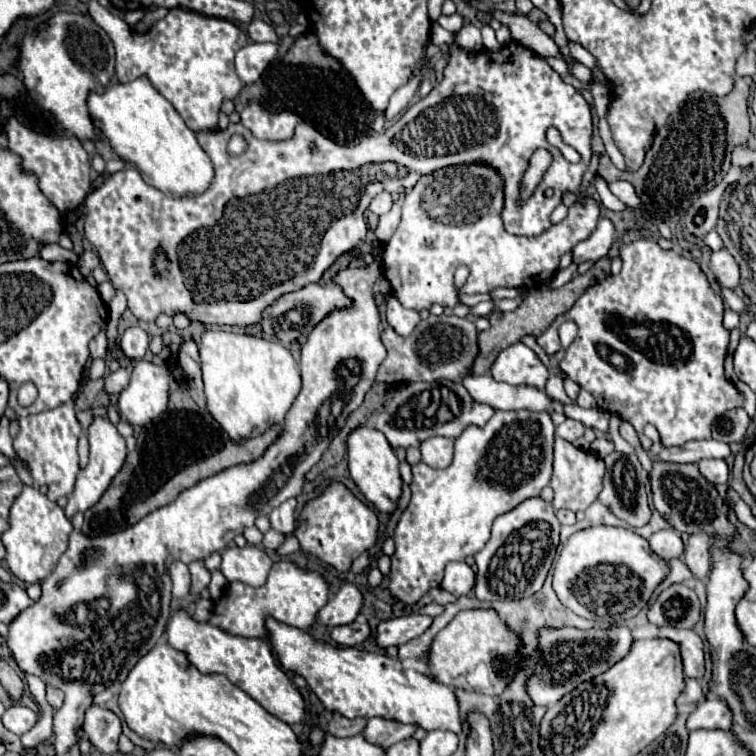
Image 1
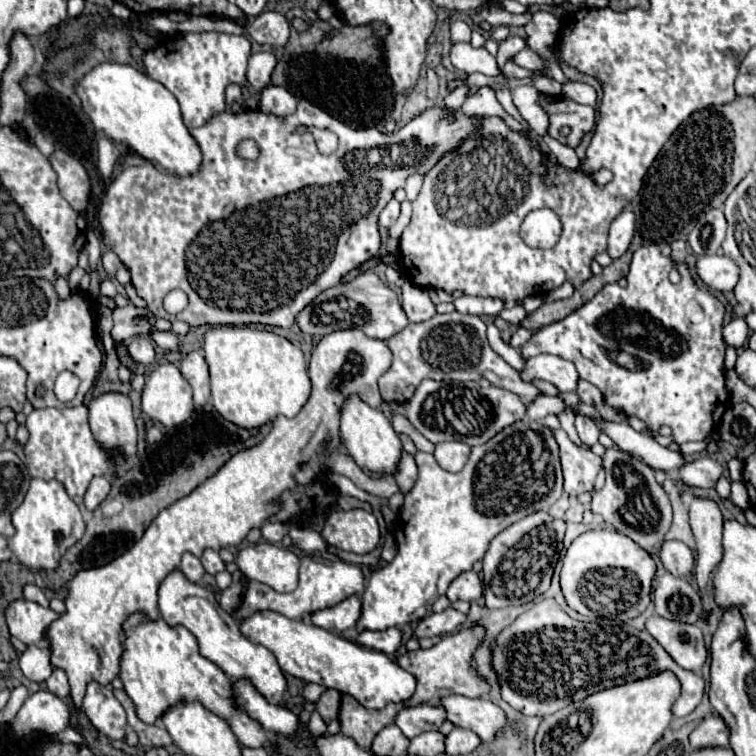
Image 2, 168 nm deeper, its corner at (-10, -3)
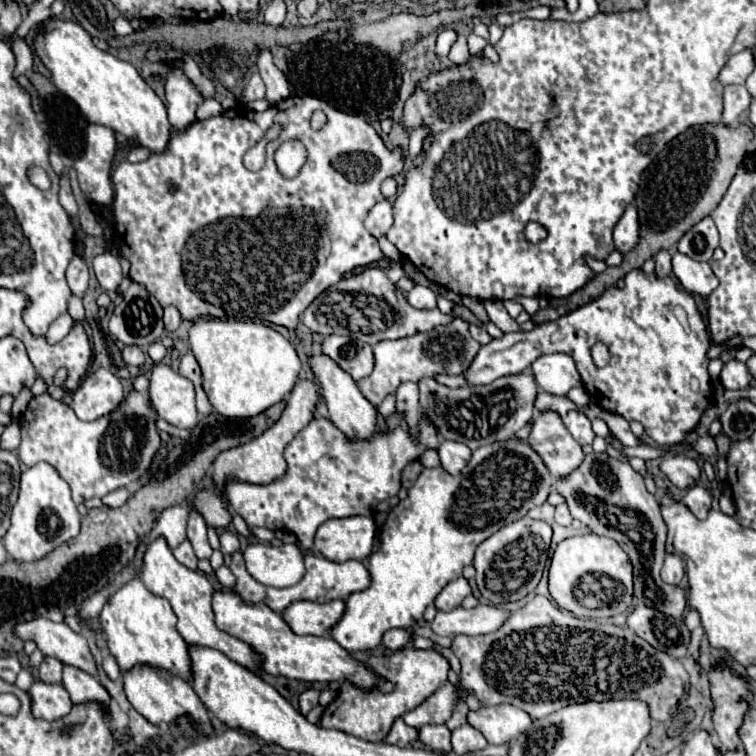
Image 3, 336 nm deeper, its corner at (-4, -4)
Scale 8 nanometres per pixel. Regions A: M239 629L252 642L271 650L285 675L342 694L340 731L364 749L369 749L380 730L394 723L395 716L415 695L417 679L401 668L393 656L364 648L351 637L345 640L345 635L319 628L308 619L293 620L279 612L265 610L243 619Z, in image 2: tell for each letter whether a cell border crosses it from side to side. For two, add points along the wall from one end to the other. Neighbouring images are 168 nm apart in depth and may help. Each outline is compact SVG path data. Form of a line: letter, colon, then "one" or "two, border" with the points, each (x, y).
A: two, border (342, 695), (350, 695), (369, 709), (380, 709), (391, 702), (402, 702), (404, 704)

